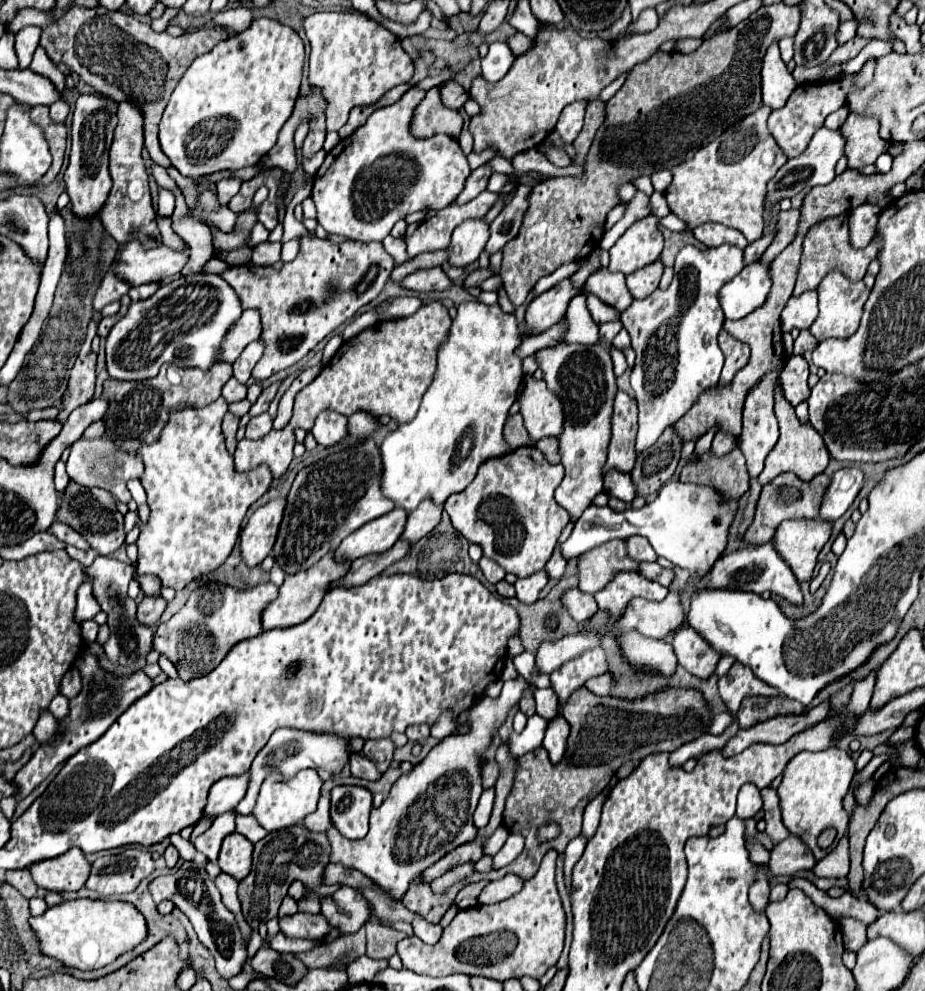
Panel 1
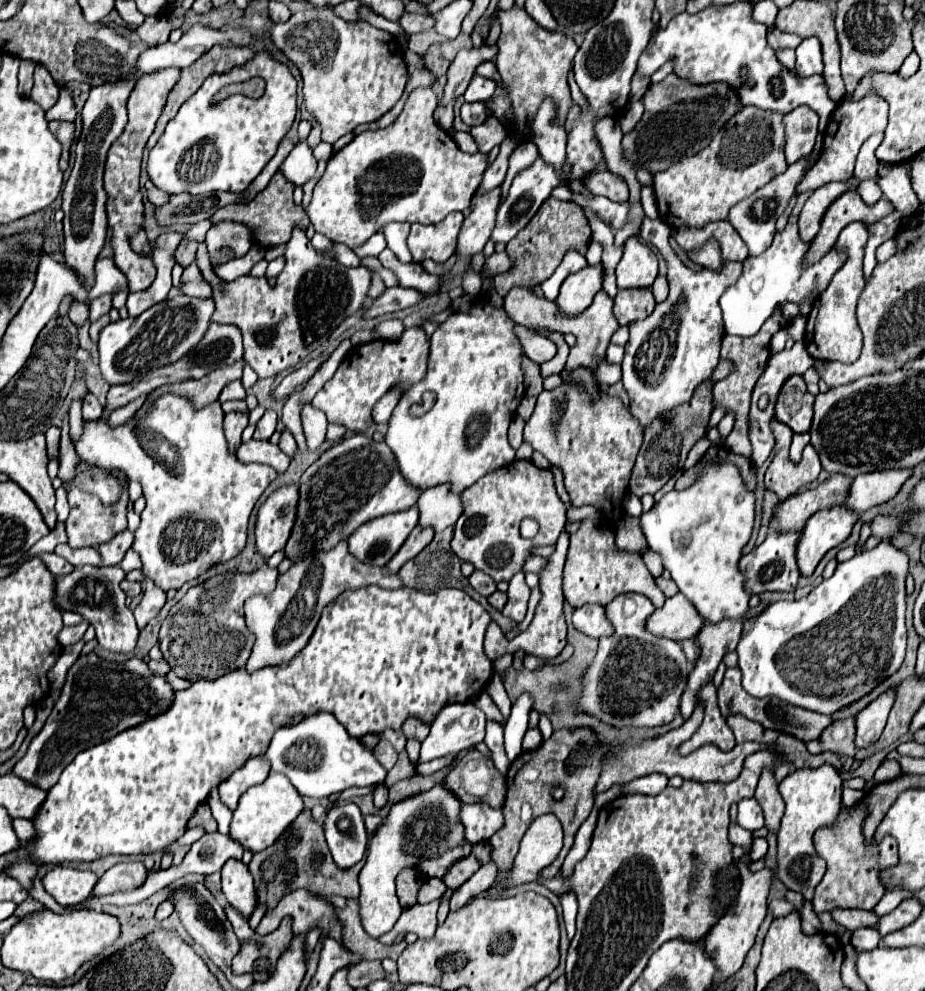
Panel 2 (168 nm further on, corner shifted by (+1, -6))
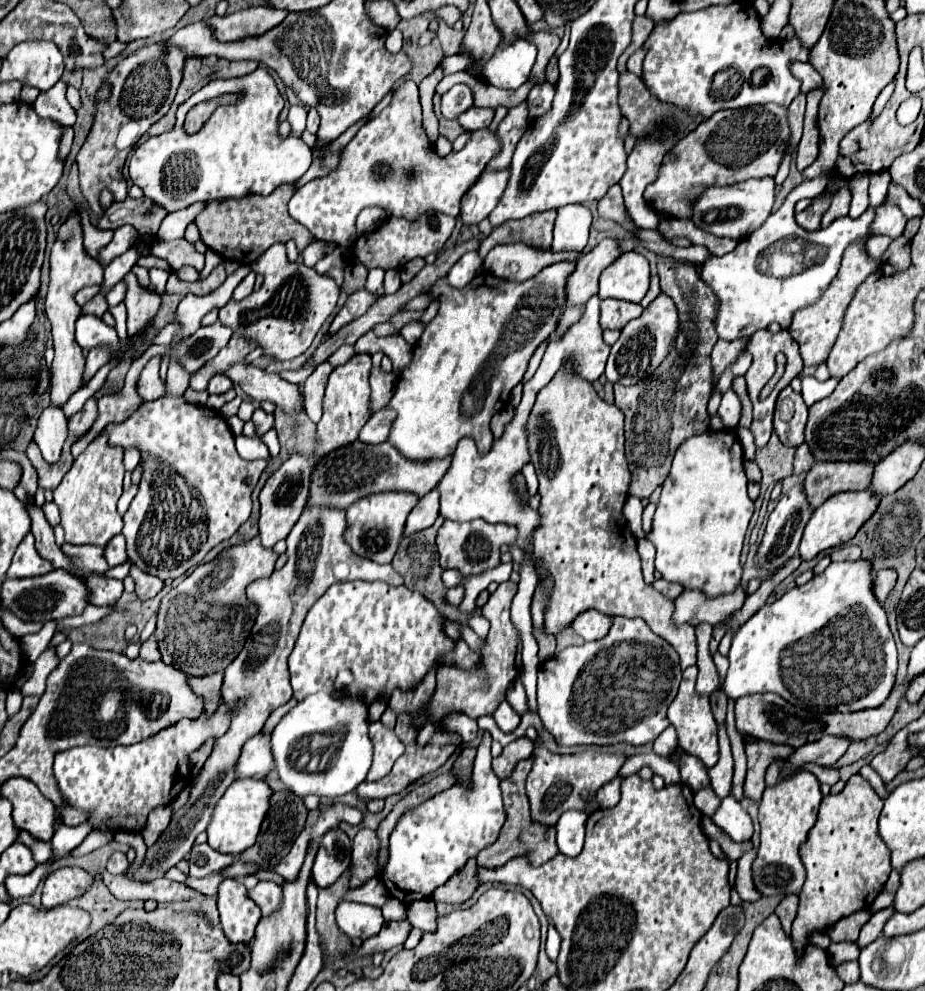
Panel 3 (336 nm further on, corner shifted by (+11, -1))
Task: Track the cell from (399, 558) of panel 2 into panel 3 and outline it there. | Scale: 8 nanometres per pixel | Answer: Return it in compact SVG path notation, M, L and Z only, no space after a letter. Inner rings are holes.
M431 490L423 498L419 498L417 506L411 510L405 526L405 534L413 534L431 526L439 516L439 490Z

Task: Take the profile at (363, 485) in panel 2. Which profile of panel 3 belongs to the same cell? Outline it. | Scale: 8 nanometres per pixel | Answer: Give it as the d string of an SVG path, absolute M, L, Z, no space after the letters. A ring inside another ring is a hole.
M357 440L315 462L315 470L311 476L309 504L347 508L349 504L353 504L363 496L387 490L405 490L405 492L415 492L417 496L425 496L429 490L433 490L439 484L439 480L445 476L449 466L451 466L451 456L419 462L405 458L389 442L373 446Z

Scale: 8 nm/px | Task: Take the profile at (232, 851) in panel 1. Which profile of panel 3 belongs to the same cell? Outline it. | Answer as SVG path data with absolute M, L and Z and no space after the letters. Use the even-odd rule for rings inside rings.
M227 878L219 886L221 928L227 940L233 944L249 944L255 936L255 926L261 918L261 910L245 894L247 888L241 880Z

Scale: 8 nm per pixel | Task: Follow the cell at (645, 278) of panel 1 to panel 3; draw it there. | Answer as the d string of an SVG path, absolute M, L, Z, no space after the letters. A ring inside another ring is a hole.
M603 300L601 302L601 328L603 330L623 330L625 324L643 312L641 304L631 304L623 300Z

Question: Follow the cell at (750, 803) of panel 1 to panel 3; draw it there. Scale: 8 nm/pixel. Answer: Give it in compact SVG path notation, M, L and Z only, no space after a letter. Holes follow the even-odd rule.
M727 796L713 814L713 824L733 842L745 842L753 836L753 824L741 802Z

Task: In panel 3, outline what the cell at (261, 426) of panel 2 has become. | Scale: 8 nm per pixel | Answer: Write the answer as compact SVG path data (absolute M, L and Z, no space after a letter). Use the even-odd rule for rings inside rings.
M257 408L255 412L253 412L253 418L251 418L253 422L255 422L255 432L259 434L259 436L263 436L267 430L271 430L273 428L273 414L267 414L267 412L263 412L261 408Z

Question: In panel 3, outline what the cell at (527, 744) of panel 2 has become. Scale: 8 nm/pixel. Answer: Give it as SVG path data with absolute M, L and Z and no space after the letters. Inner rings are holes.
M507 700L495 710L493 718L495 718L497 726L499 726L503 732L513 732L513 730L519 726L519 722L521 722L521 716L511 708L511 704L509 704Z

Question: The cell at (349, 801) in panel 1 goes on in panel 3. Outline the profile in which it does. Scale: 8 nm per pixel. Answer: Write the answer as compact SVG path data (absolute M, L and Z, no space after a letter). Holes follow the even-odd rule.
M341 828L329 830L317 852L311 880L317 888L327 888L339 880L339 876L351 866L351 840Z

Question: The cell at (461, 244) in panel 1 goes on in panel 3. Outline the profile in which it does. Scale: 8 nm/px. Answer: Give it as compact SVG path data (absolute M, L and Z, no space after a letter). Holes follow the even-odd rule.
M509 168L485 170L461 200L461 218L465 226L479 224L499 204L509 180Z

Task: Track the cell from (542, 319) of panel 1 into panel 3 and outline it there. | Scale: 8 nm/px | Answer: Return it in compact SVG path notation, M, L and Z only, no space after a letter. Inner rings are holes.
M613 238L601 240L577 262L577 270L567 278L567 304L585 304L599 290L601 272L621 256L621 246Z

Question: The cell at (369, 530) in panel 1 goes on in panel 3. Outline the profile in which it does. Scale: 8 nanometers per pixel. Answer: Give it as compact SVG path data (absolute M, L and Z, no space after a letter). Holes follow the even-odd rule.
M377 492L375 496L365 496L363 500L357 500L355 504L351 504L351 508L347 508L347 520L349 520L349 528L347 528L347 544L353 548L355 554L369 558L377 564L389 564L397 552L397 546L401 542L403 536L403 528L405 528L405 520L409 516L409 512L413 510L413 506L417 504L417 496L413 492Z

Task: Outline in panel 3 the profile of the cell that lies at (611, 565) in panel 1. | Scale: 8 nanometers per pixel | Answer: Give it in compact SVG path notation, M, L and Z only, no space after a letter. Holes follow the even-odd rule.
M567 364L565 370L559 372L559 376L555 376L553 382L539 392L527 428L531 462L539 478L541 496L541 522L533 530L533 558L539 566L539 580L541 568L553 580L553 590L549 592L545 608L543 632L557 636L573 624L575 616L591 608L607 616L643 618L655 634L665 638L677 650L681 658L681 670L693 666L697 660L695 628L691 624L673 624L671 616L675 612L675 604L653 586L645 584L641 576L641 560L637 554L637 538L631 534L629 524L623 516L623 504L629 494L631 472L627 468L627 458L623 450L623 414L619 412L619 408L601 400L593 386L575 376L573 368Z

